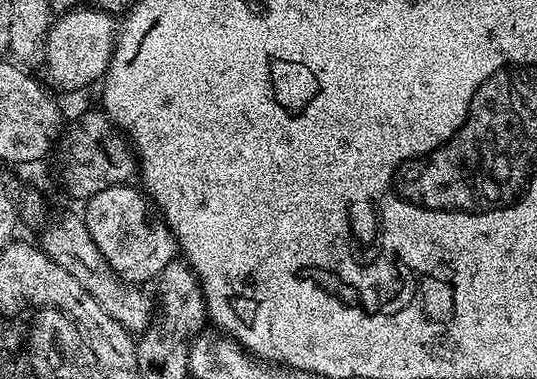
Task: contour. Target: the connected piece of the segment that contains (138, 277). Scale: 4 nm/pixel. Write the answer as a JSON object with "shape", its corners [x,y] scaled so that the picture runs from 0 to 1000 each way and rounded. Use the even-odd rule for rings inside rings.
{"shape":[[[238,483],[220,485],[175,512],[168,528],[158,533],[153,575],[173,641],[186,657],[188,673],[203,689],[205,704],[222,728],[231,731],[236,749],[268,752],[261,747],[285,744],[304,715],[313,689],[330,675],[330,631],[318,615],[307,580],[285,559],[274,517],[255,491],[251,491],[253,496],[242,491],[250,488]]]}

